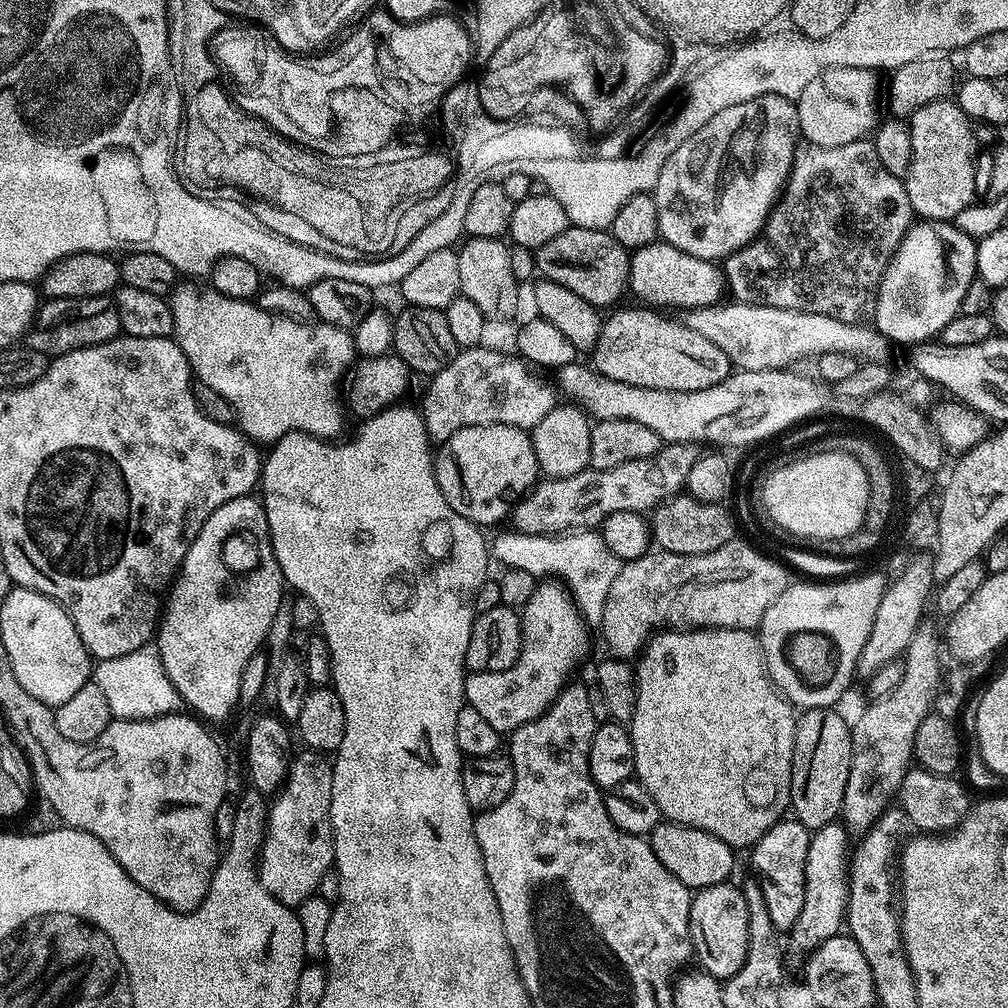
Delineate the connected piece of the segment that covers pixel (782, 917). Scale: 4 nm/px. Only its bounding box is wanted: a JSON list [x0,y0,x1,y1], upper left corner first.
[750,818,810,930]

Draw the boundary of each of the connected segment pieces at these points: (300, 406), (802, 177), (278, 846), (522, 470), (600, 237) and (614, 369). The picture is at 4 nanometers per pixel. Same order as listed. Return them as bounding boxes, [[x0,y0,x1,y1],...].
[[170,283,358,446],[722,138,914,324],[258,750,336,909],[434,426,538,526],[535,226,630,309],[592,308,732,392]]

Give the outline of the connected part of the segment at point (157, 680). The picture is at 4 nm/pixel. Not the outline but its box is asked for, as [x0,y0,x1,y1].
[94,646,182,720]

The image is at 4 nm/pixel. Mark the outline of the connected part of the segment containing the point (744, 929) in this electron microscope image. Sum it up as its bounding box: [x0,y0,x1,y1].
[690,882,750,982]

